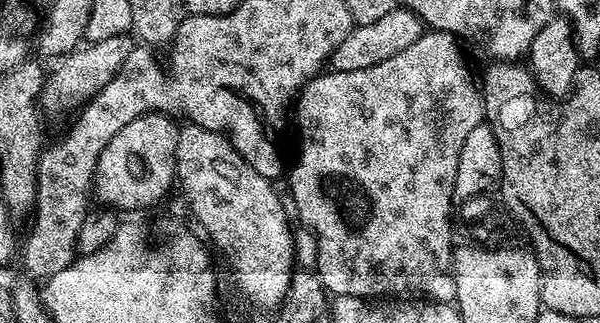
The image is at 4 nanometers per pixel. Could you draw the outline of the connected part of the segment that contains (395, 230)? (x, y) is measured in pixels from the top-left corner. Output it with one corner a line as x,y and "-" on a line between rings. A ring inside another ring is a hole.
426,30
419,37
419,41
415,41
415,45
407,45
407,49
403,49
403,53
395,53
395,57
387,57
387,61
379,61
379,65
371,65
371,69
355,69
351,73
343,73
332,69
326,70
320,75
316,75
311,82
306,83
301,88
295,100
295,119
297,115
297,131
301,134
301,144
297,147
297,160
291,163
287,171
287,179
289,175
289,195
293,198
293,207
297,210
297,215
301,218
303,228
308,229
316,236
318,255
315,271
320,276
321,283
330,296
350,295
351,297
359,297
360,299
369,299
370,297
420,297
425,301
434,303
452,304
457,298
457,289
455,287
455,277
453,276
453,248
455,240
453,240
453,223
449,220
449,214
455,211
455,173
459,173
459,149
463,149
463,141
467,141
471,129
475,129
475,125
479,125
487,115
485,110
485,101
483,98
482,88
473,80
473,75
469,72
469,67
465,64
465,55
461,52
462,44
456,35
452,35
450,31
434,31

